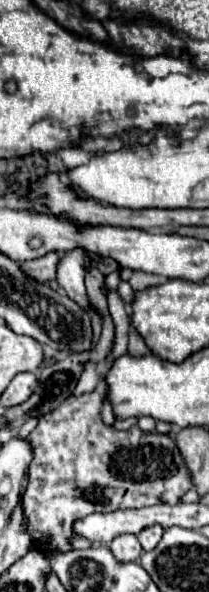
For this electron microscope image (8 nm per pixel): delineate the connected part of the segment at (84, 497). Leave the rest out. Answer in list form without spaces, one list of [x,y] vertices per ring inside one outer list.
[[[97,388],[89,394],[69,396],[59,408],[43,416],[37,428],[27,436],[31,444],[33,460],[29,464],[29,486],[23,494],[23,518],[27,532],[33,540],[33,546],[51,554],[51,552],[71,552],[71,540],[77,538],[73,526],[77,520],[93,512],[115,512],[125,508],[145,508],[159,502],[179,504],[181,498],[193,488],[193,478],[187,464],[181,458],[177,442],[167,434],[151,432],[145,434],[137,426],[129,430],[115,430],[101,420],[103,406],[103,388]]]

